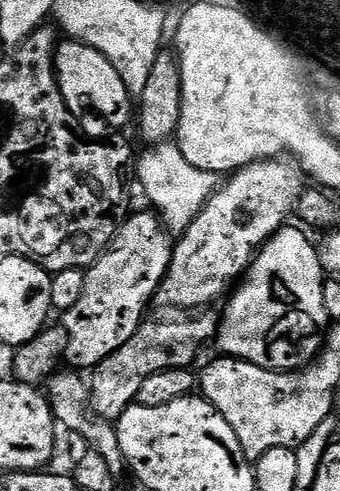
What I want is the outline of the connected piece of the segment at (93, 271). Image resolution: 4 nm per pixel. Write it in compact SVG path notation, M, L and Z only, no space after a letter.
M139 211L131 216L128 214L120 222L103 256L92 267L86 268L85 293L81 293L81 298L77 300L77 305L73 305L73 309L62 312L61 326L67 331L65 363L68 368L93 369L101 361L105 361L109 353L117 353L117 349L121 349L121 345L125 345L125 341L129 341L129 337L133 337L133 333L137 333L139 326L145 322L147 302L150 304L154 300L155 291L169 269L173 250L172 236L165 230L159 216L147 211Z

